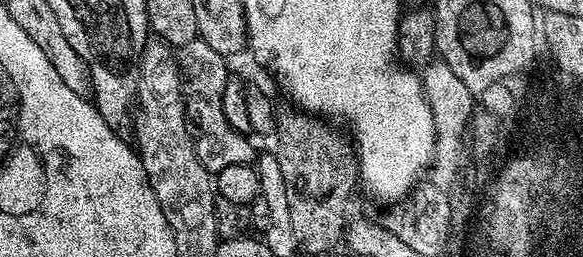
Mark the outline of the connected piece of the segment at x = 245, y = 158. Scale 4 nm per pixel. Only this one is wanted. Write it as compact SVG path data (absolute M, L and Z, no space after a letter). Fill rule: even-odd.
M199 36L192 38L187 44L176 47L176 60L184 83L185 107L188 119L195 131L193 139L199 160L212 172L231 168L231 164L250 164L254 161L253 146L246 135L240 134L227 122L223 114L223 88L225 78L230 73L226 55L215 52L211 44L207 44Z

